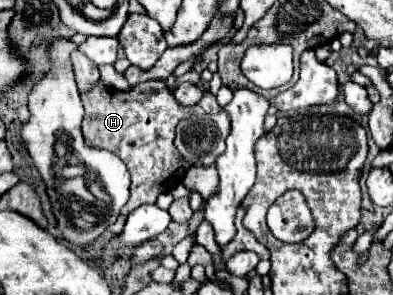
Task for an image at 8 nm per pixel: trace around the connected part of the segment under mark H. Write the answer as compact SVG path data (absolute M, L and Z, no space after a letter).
M97 81L89 91L81 94L81 100L85 110L82 122L85 141L119 155L131 173L131 197L121 209L117 223L109 227L109 231L117 235L123 231L125 219L133 209L143 203L155 203L161 193L177 187L189 169L189 163L181 159L181 153L177 153L177 147L173 145L177 123L193 115L221 111L215 95L209 91L203 95L199 105L183 109L163 81L145 81L127 91L117 91L107 87L103 81Z

